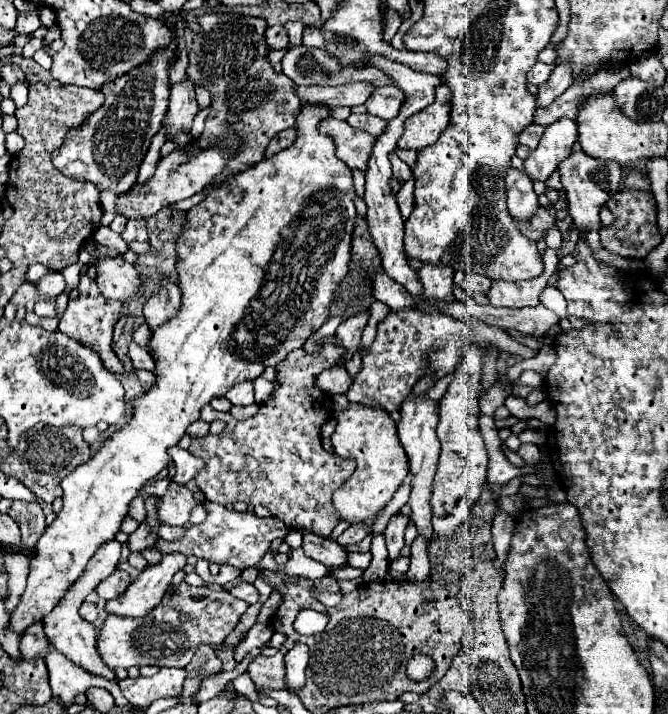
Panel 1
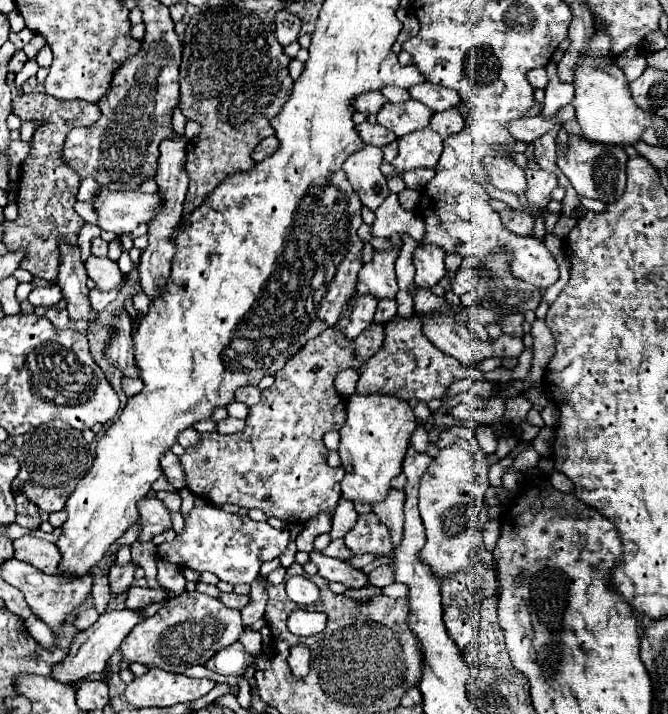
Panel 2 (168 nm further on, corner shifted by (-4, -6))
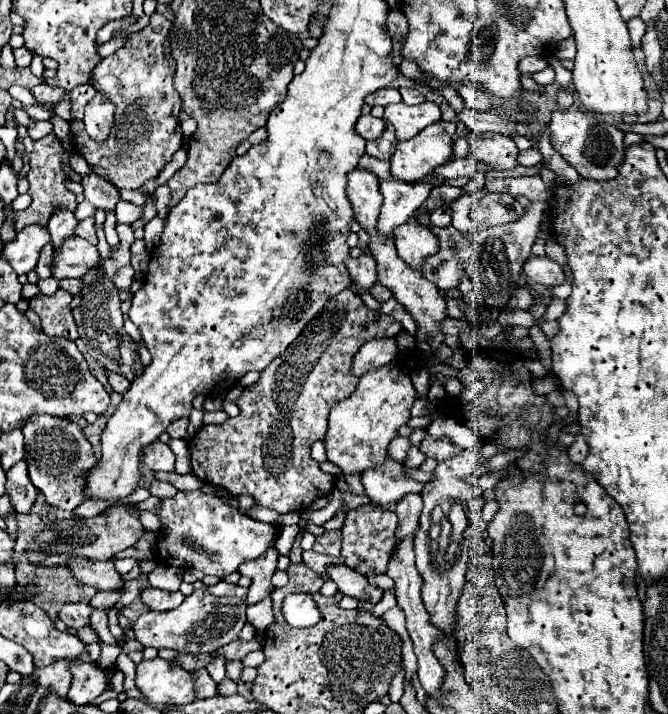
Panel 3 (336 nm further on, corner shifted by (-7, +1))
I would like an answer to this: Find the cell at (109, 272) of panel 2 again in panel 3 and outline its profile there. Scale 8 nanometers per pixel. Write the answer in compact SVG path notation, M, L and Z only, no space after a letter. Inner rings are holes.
M68 237L58 251L52 253L52 277L70 279L84 277L88 269L100 263L98 249L80 237Z

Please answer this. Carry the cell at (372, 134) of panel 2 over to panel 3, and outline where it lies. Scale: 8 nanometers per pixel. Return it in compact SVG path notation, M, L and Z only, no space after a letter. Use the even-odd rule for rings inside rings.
M362 115L358 119L358 123L356 123L356 133L360 137L364 137L366 141L378 139L382 135L382 131L384 131L384 121L382 119L376 119L372 115Z

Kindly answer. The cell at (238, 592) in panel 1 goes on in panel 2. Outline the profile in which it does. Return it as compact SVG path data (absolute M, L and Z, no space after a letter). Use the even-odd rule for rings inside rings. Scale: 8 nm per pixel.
M229 592L229 594L221 594L219 600L227 606L227 608L245 608L245 604L249 604L249 596L241 596L241 594L235 594L235 592Z

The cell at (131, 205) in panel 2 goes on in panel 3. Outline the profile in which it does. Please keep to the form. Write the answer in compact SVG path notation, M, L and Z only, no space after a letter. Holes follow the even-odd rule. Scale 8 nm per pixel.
M88 173L82 177L82 187L84 187L84 197L96 207L96 209L104 209L104 211L114 211L116 203L120 201L120 195L118 195L118 189L100 179L98 175L94 173Z

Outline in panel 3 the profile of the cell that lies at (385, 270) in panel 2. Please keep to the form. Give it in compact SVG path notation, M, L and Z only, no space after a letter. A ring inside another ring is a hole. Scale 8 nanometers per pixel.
M432 175L426 181L420 183L402 183L402 181L384 181L380 179L380 193L384 197L382 209L380 209L380 219L378 219L378 229L392 237L392 231L406 223L412 213L420 209L420 205L428 199L428 193L432 187L446 183L446 177Z

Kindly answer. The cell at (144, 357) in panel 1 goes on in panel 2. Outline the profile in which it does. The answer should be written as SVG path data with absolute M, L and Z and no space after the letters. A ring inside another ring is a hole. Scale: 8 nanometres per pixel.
M121 312L119 320L117 320L117 330L113 336L113 342L105 348L107 358L121 368L121 372L125 376L131 378L139 378L139 368L135 364L135 356L133 356L133 336L131 336L131 318L127 312Z

